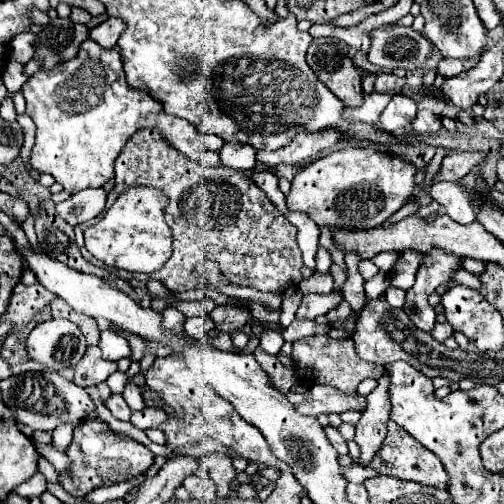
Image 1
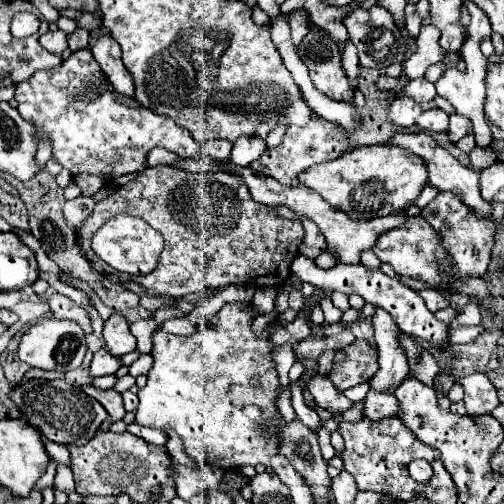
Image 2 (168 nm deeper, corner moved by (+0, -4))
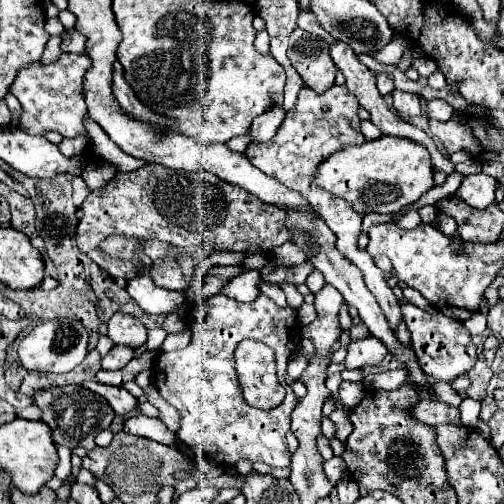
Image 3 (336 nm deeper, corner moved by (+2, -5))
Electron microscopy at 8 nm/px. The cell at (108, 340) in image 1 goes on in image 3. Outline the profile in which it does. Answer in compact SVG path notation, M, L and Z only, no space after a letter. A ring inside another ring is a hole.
M118 311L108 321L108 337L114 341L114 345L136 349L146 343L146 327L136 317Z

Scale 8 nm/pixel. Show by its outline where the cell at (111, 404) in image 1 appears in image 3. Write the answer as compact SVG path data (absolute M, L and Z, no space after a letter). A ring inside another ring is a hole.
M86 381L86 383L82 383L82 387L98 393L98 395L102 395L102 397L108 401L108 405L114 409L114 413L120 415L120 417L128 415L128 413L134 411L134 407L136 407L136 399L134 399L124 387L102 385L102 383L98 383L98 381Z

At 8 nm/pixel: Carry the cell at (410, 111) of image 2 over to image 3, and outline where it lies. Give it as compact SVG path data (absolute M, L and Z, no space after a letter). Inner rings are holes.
M394 89L392 97L394 97L394 109L396 109L396 113L402 119L406 119L406 117L418 117L422 113L422 109L420 109L420 97L418 95Z

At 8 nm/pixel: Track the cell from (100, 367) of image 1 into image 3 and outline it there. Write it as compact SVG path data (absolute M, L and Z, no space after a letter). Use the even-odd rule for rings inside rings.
M112 347L112 351L102 357L102 369L108 369L108 371L122 369L132 357L134 357L134 349L128 349L128 347Z

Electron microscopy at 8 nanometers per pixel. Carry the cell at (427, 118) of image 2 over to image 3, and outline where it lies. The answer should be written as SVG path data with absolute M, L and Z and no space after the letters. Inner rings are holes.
M434 99L434 101L428 101L428 107L426 107L426 113L428 113L428 119L436 119L436 121L448 121L454 113L452 105L448 105L446 101L442 99Z

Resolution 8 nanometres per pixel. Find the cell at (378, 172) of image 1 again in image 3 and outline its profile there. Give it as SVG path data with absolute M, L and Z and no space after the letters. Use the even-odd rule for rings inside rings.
M380 137L358 147L344 147L322 161L314 173L314 185L338 195L360 215L368 213L398 213L406 205L416 203L428 189L434 187L434 169L430 153L410 141L398 137Z

